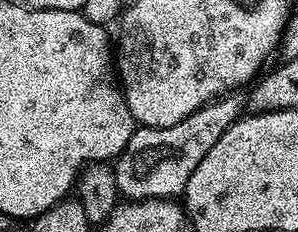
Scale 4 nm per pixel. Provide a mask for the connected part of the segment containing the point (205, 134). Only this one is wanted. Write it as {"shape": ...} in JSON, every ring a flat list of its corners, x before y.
{"shape":[[226,95,196,109,187,119,175,123,175,127,134,128,131,139,127,139,127,147,123,147,115,161,118,194,130,201,180,198,187,187,187,179,191,179,191,171,199,167,203,155,219,143,219,135,230,129,242,113,242,98,240,101,237,95]]}

